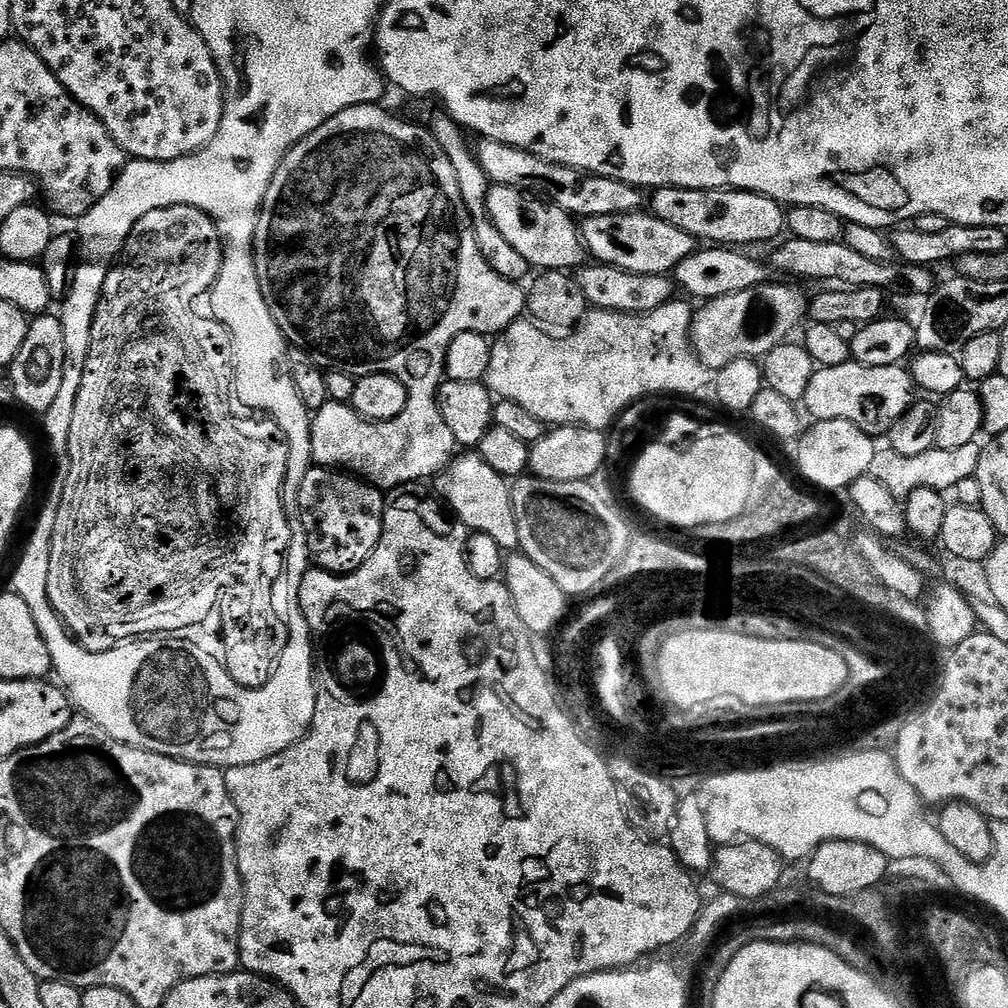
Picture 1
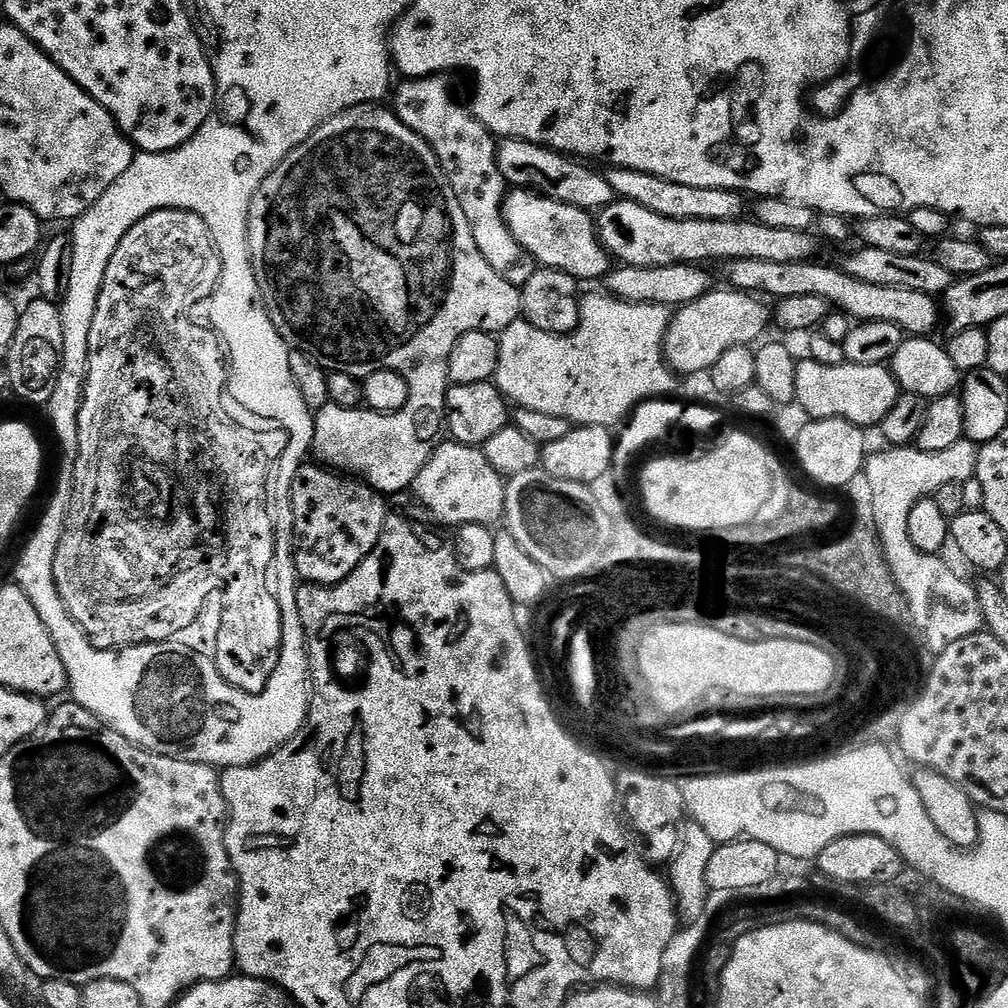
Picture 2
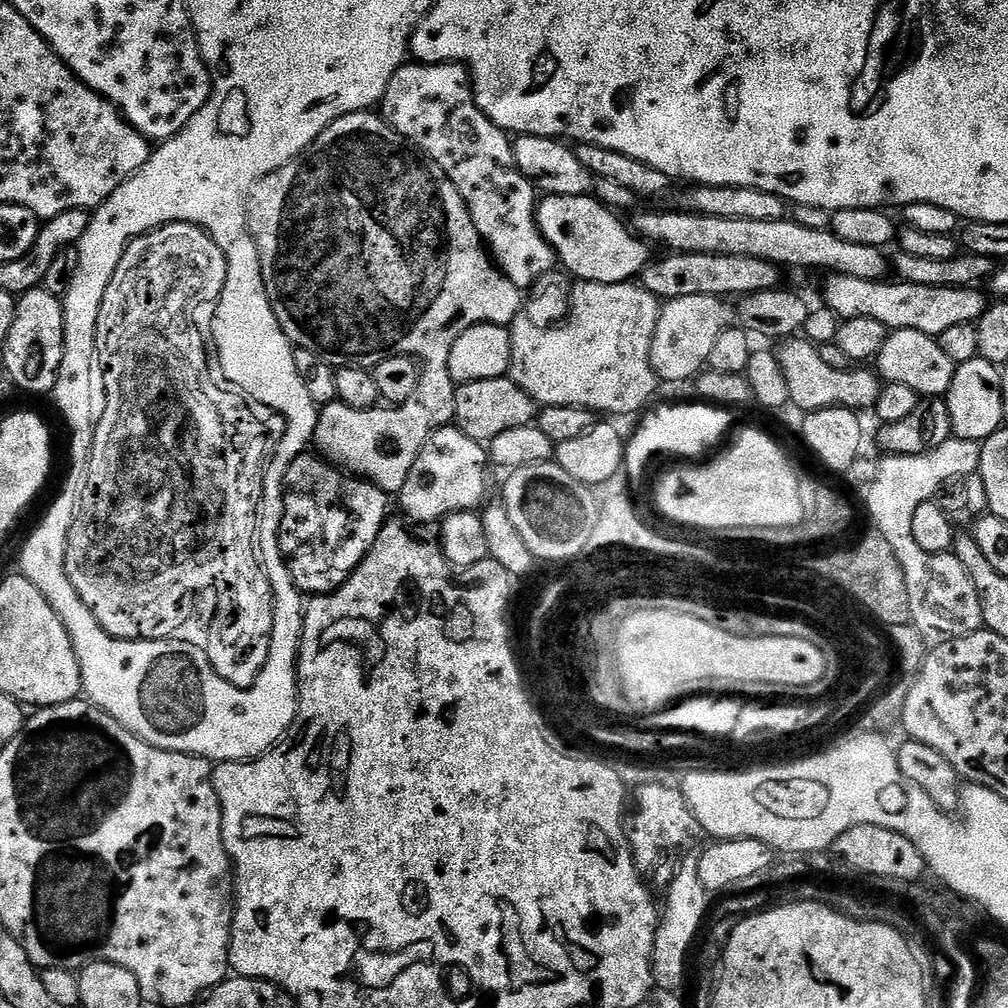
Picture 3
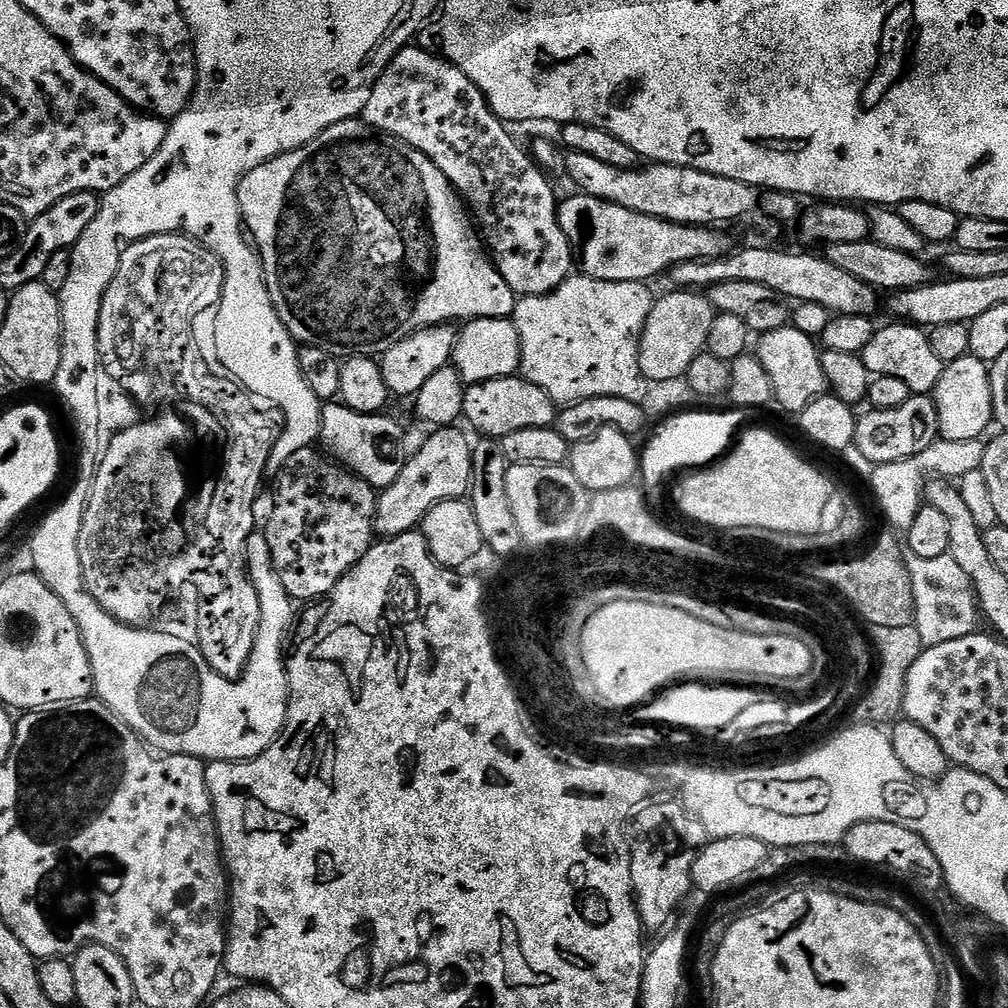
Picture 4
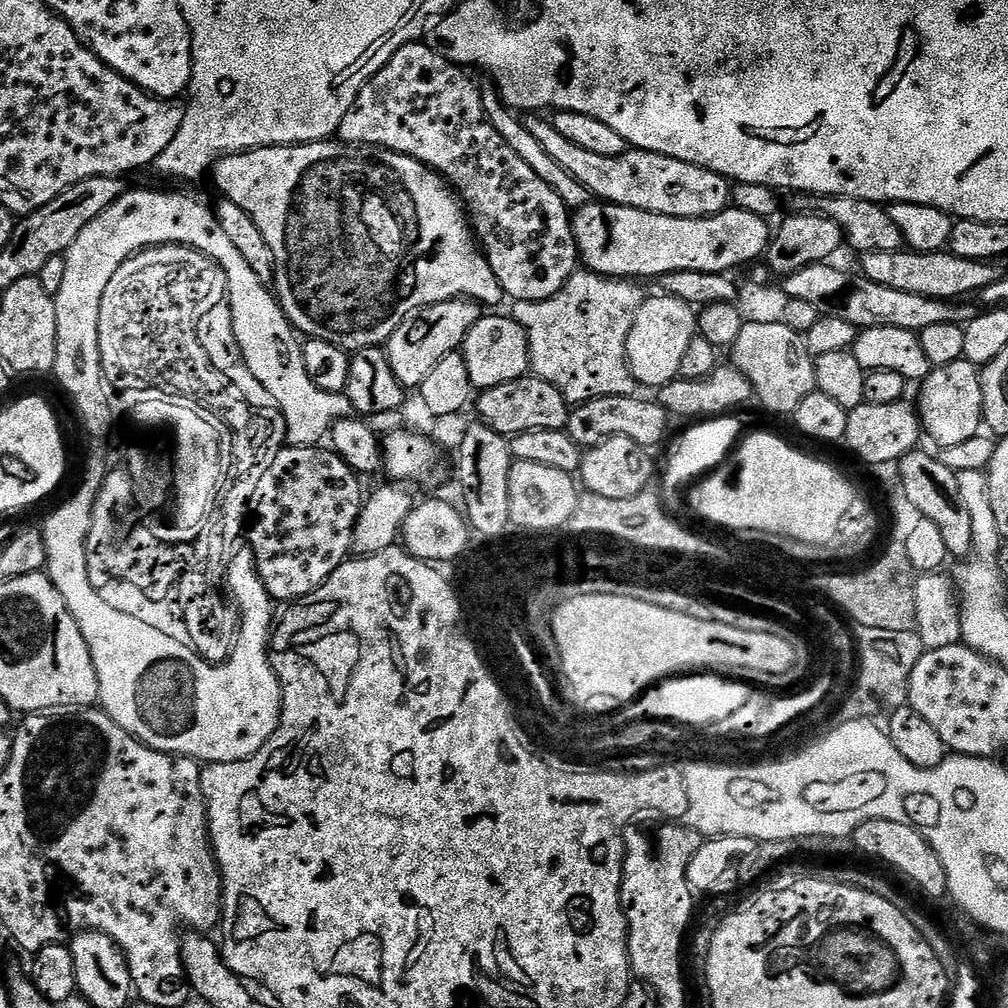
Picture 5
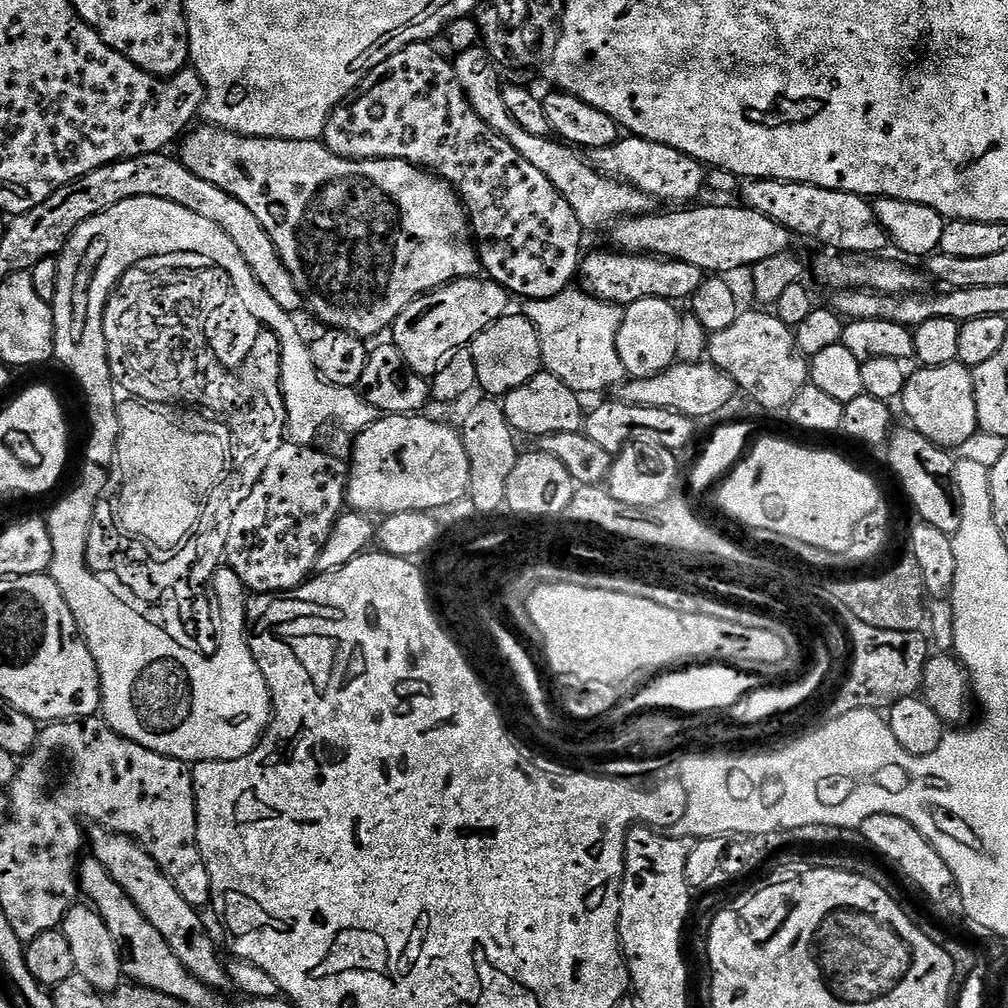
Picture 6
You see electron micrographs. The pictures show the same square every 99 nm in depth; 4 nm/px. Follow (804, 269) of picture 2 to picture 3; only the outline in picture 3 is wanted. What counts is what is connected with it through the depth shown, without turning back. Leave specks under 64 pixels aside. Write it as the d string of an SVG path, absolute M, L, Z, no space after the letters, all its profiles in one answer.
M829 275L824 284L823 303L841 321L850 318L874 318L889 330L918 330L927 336L939 338L942 330L954 326L976 324L986 311L985 293L979 287L943 288L942 286L914 286L903 282L863 280L849 276Z

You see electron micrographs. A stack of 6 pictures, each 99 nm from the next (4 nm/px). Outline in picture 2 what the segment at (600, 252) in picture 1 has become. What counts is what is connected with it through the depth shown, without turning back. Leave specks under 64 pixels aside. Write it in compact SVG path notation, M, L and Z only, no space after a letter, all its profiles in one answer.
M619 198L599 209L595 217L596 233L600 245L608 252L613 261L630 266L670 266L671 264L707 265L707 260L745 260L758 258L758 262L802 262L812 260L815 252L822 247L821 241L811 231L774 230L770 226L762 226L754 218L739 220L679 220L678 218L662 218L662 214L654 214L654 210L646 210L638 206L638 202Z

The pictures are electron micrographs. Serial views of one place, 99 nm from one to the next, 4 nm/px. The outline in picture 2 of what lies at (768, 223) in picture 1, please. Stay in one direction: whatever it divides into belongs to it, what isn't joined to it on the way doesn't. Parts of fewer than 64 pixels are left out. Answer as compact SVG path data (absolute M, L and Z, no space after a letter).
M609 167L604 172L606 182L610 182L610 190L621 200L638 202L646 210L654 210L654 214L662 214L662 218L678 218L679 220L739 220L745 215L745 197L739 192L727 192L724 188L699 188L698 186L682 186L678 182L670 182L666 178L658 178L654 174L646 174L642 170Z

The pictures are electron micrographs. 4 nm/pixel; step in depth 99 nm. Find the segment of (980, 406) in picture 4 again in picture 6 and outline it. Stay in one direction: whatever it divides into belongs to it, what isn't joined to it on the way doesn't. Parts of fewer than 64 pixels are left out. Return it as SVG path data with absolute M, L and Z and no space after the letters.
M954 363L946 366L917 367L904 383L902 405L908 415L907 423L917 428L922 435L930 438L939 448L959 449L970 434L978 431L978 414L974 402L972 373L965 364Z

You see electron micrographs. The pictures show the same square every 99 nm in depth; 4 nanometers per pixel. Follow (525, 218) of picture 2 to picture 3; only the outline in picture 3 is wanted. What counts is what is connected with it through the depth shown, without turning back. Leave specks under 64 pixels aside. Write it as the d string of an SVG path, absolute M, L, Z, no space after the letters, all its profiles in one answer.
M592 194L545 195L536 205L536 225L542 238L556 252L559 267L577 281L626 284L635 281L650 262L649 245L616 216Z

